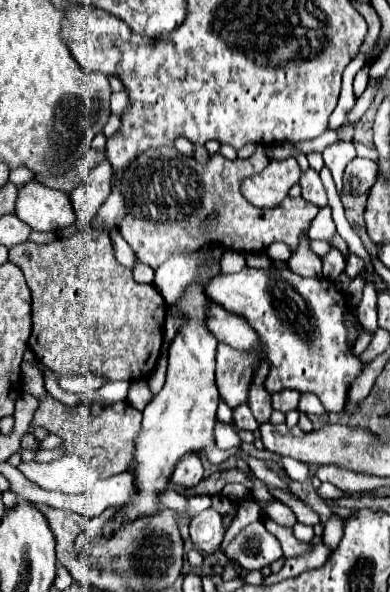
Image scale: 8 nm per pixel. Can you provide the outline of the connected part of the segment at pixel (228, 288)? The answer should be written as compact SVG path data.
M245 266L237 274L215 276L207 286L207 294L211 294L211 300L221 304L225 310L247 318L249 324L259 332L259 338L265 344L267 360L271 364L269 376L265 380L265 388L269 392L285 388L299 392L313 392L321 400L325 410L341 412L347 396L347 386L351 386L355 378L361 374L361 362L353 352L349 352L347 324L345 324L349 306L345 294L337 288L335 282L331 282L329 278L305 278L291 272L289 268L277 270L277 268Z

